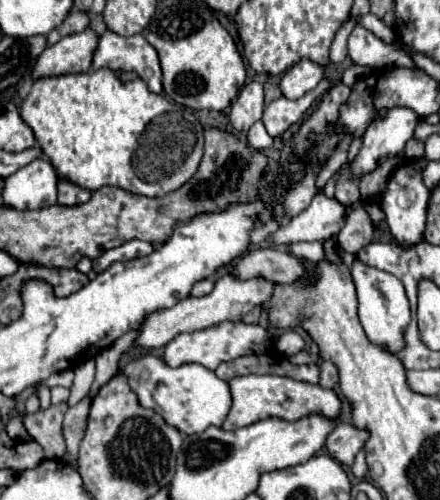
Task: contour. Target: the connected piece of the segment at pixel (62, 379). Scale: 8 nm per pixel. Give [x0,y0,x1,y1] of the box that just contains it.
[44,369,74,387]

